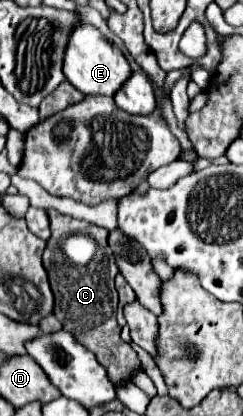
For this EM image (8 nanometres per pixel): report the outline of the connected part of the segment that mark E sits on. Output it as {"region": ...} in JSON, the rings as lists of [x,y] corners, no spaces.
{"region":[[[77,23],[75,29],[71,31],[71,37],[65,49],[63,73],[67,81],[71,81],[71,85],[85,95],[115,95],[117,89],[129,79],[131,67],[123,57],[123,53],[113,43],[109,43],[99,33],[99,29],[87,23]]]}

